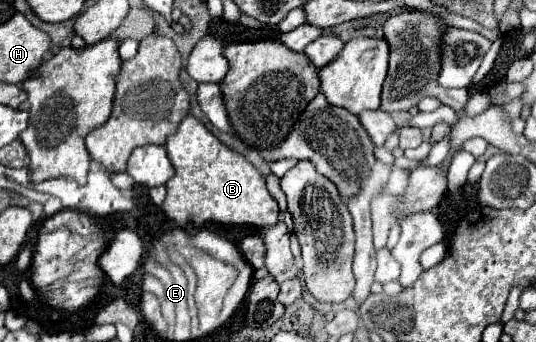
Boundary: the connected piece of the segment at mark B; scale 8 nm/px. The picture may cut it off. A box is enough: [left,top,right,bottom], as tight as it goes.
[162,115,280,231]

